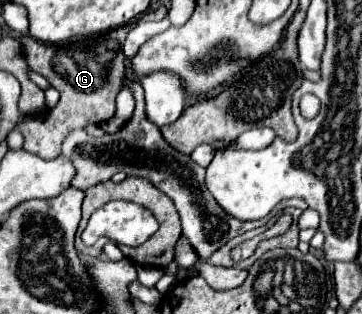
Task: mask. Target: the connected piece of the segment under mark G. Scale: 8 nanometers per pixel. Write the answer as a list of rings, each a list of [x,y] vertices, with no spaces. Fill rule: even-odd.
[[[106,31],[62,45],[46,45],[32,37],[22,37],[20,41],[30,69],[46,77],[50,85],[60,91],[60,101],[48,113],[24,119],[18,125],[18,131],[24,135],[26,151],[42,159],[54,159],[60,153],[64,137],[72,129],[82,129],[90,123],[100,125],[102,121],[108,121],[114,115],[116,95],[122,89],[124,69],[126,69],[122,39],[116,37],[112,31],[110,33]]]

